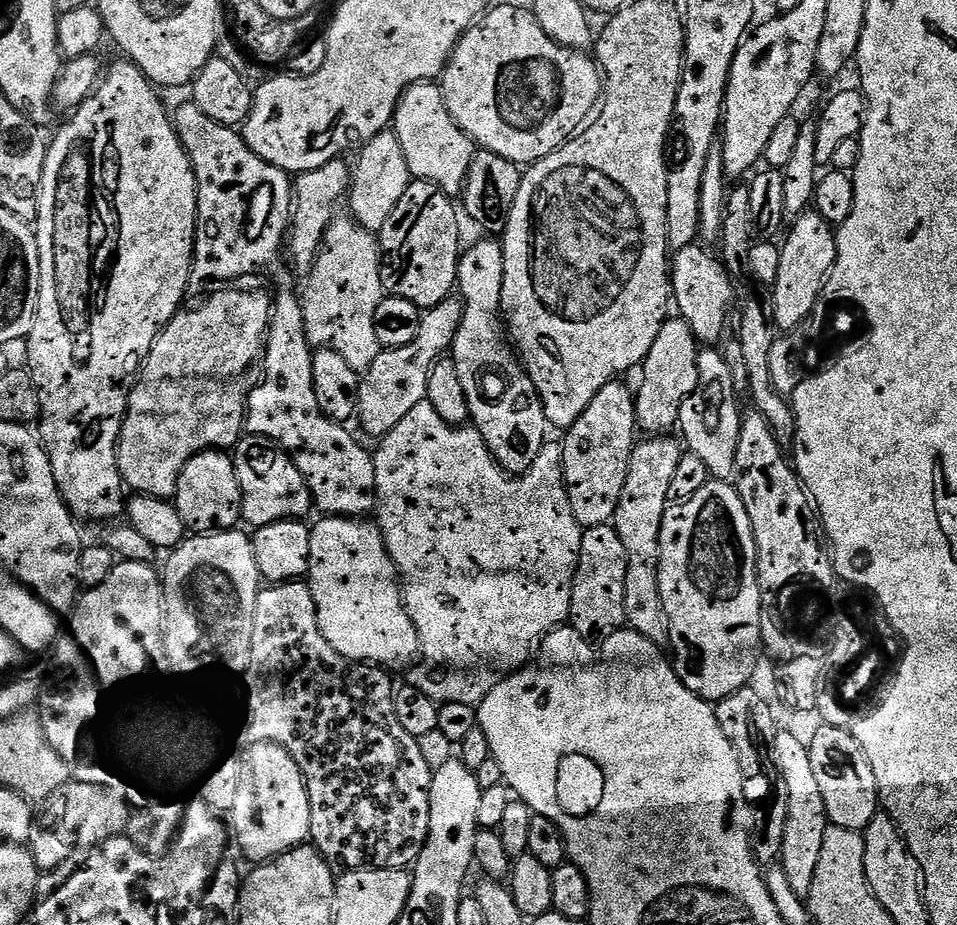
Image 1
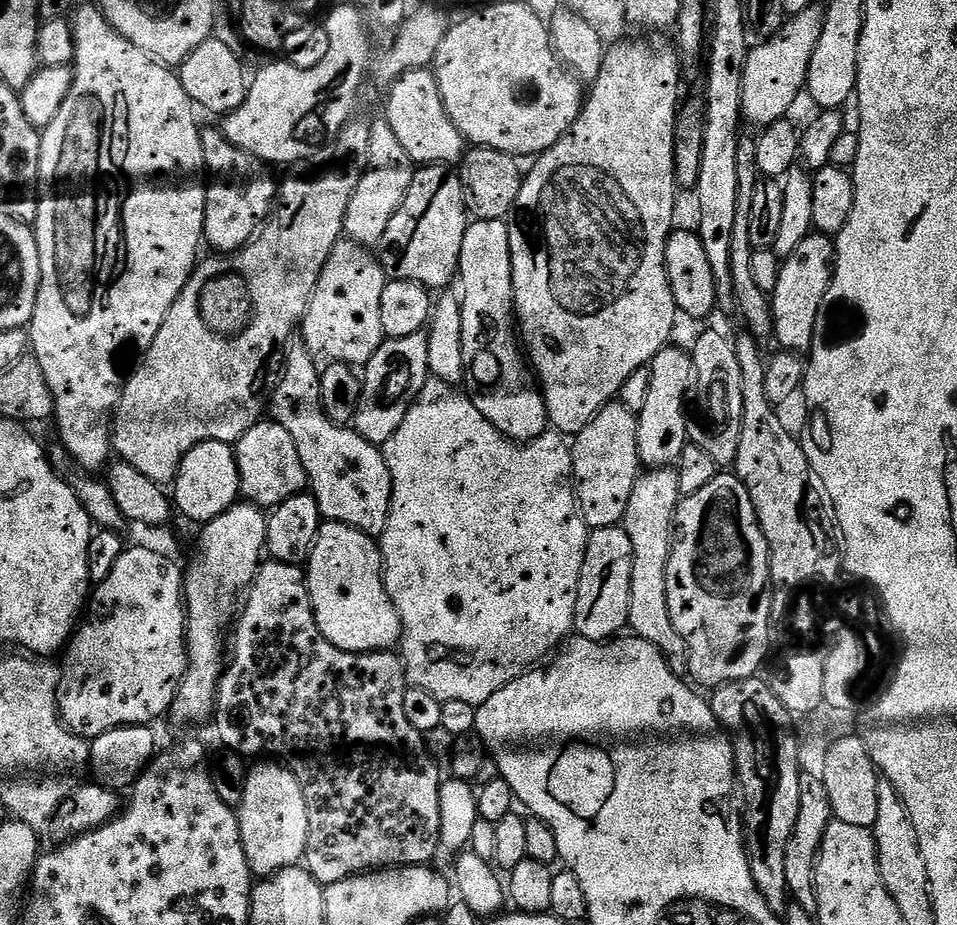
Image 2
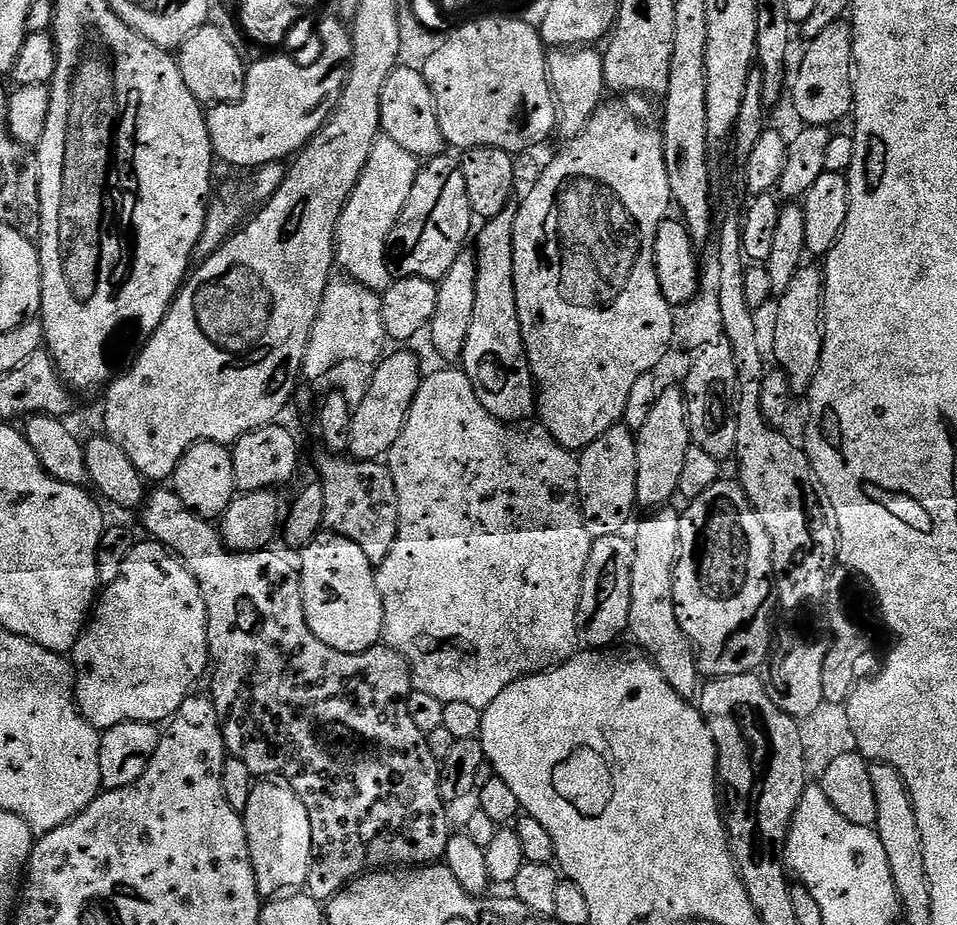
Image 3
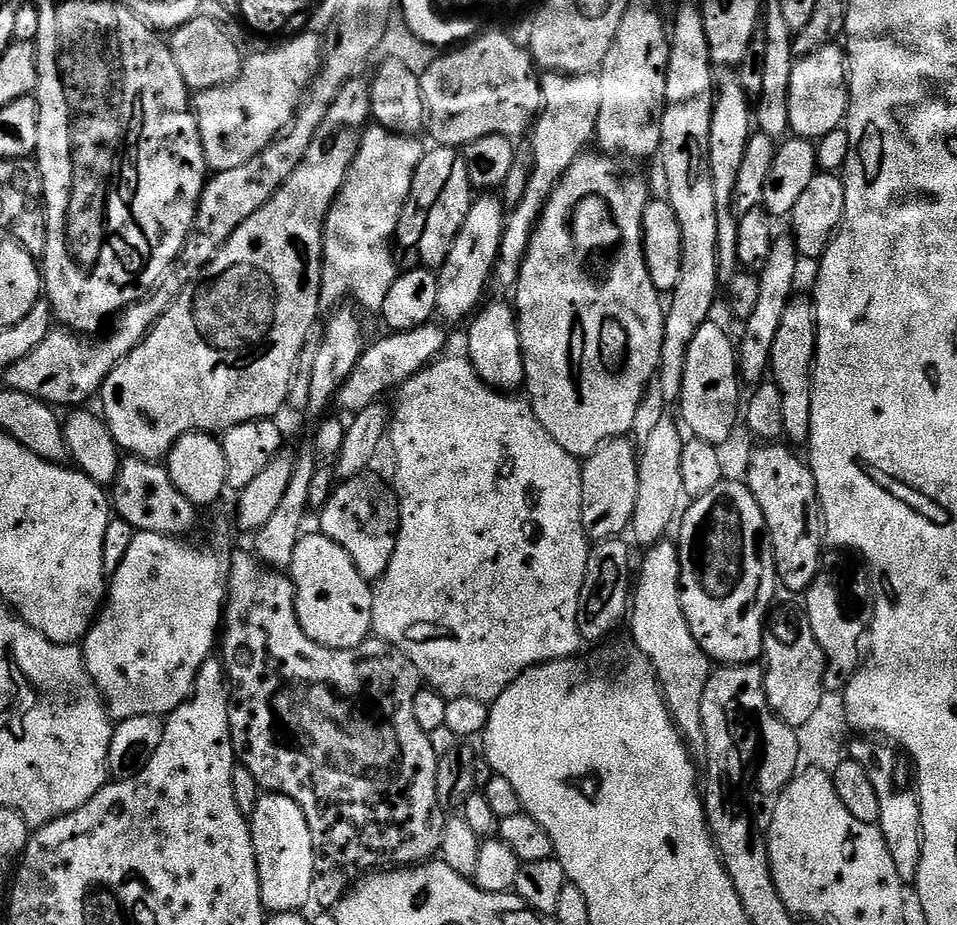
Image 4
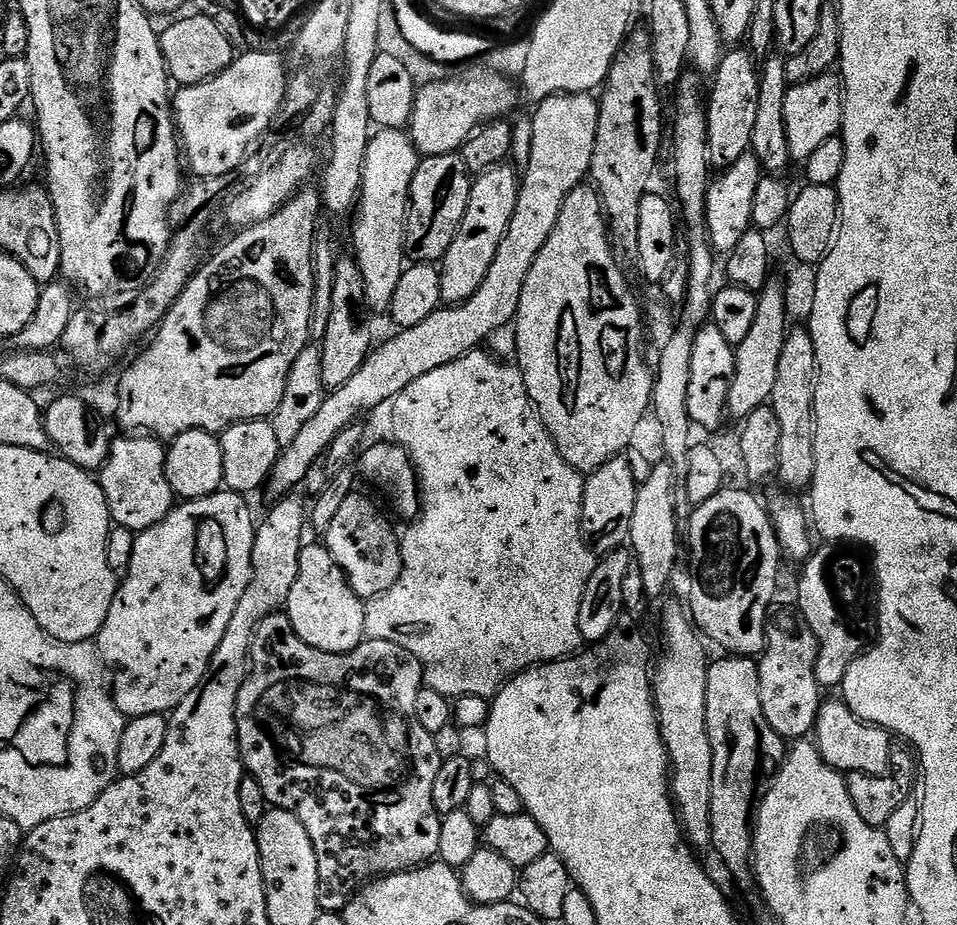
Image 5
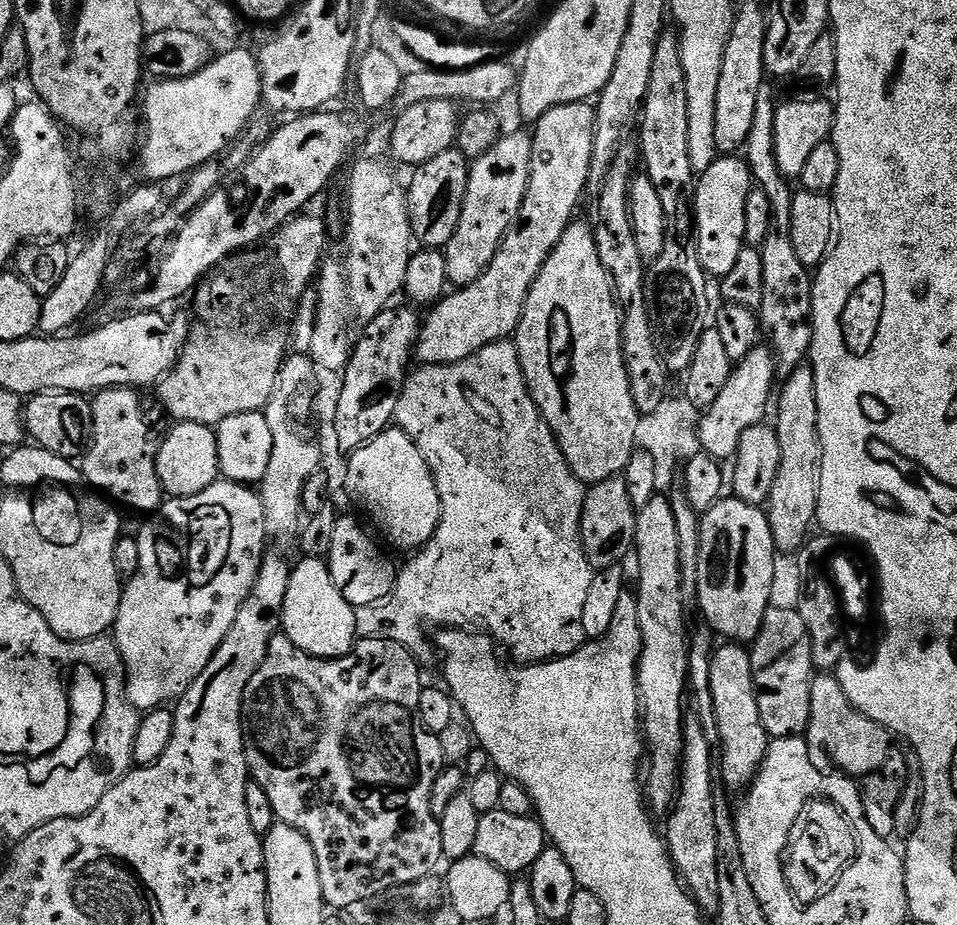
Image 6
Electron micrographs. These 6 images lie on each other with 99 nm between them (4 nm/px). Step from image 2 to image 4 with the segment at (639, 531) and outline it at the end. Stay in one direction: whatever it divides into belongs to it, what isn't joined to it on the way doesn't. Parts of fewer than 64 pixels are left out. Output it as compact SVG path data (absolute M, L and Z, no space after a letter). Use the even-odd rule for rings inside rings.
M665 538L659 544L647 549L644 561L639 561L638 575L634 580L634 591L630 596L630 624L632 620L631 643L646 654L656 672L656 682L664 694L668 713L680 735L693 749L704 747L702 726L702 694L706 694L706 682L714 671L713 661L698 646L680 601L680 550L671 539Z

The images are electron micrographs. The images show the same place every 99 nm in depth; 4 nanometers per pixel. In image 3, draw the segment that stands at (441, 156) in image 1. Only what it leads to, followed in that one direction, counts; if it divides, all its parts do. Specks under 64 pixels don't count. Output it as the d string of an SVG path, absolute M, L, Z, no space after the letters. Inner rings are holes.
M397 66L382 86L380 107L380 131L389 136L402 150L410 150L418 158L439 156L445 151L444 135L438 126L438 114L434 106L434 94L426 82L423 71L416 66Z

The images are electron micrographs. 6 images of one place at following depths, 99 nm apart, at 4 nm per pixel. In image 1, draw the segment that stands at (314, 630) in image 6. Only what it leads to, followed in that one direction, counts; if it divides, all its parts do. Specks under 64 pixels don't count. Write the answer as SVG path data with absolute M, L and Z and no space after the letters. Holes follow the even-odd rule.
M333 514L325 515L320 519L324 520L320 520L317 524L313 523L311 525L310 566L308 567L306 583L312 590L312 597L316 603L316 621L322 630L322 634L326 638L326 642L330 642L330 646L334 646L334 650L338 650L338 654L342 654L350 661L379 666L385 670L404 667L404 669L407 669L409 665L417 659L420 651L420 631L416 628L416 624L410 618L410 614L404 605L402 581L397 573L396 564L392 561L391 554L388 553L388 546L384 541L383 532L380 531L379 523L372 521L371 524L368 518L353 518L350 516L336 516Z

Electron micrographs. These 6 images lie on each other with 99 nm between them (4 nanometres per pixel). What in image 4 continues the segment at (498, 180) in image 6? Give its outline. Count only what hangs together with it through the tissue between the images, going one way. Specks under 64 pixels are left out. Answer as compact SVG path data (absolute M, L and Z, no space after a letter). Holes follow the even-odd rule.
M492 194L481 196L484 196L481 200L480 197L473 199L470 214L466 214L466 222L462 222L462 230L458 238L454 238L454 246L450 246L450 254L446 254L443 264L438 269L440 281L436 316L445 325L456 324L464 319L467 321L481 307L488 280L490 284L496 262L500 259L500 243L506 223L504 202L497 197L495 200L492 197L495 195Z

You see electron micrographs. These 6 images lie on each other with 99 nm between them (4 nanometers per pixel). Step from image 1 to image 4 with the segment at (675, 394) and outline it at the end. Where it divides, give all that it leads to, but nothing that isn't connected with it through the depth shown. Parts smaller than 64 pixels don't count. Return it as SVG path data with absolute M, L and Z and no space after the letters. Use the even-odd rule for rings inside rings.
M665 418L659 422L638 452L638 502L634 506L630 536L643 546L659 544L669 535L668 527L677 523L681 511L680 500L685 499L682 486L682 446L685 437L680 436L681 425L673 420Z

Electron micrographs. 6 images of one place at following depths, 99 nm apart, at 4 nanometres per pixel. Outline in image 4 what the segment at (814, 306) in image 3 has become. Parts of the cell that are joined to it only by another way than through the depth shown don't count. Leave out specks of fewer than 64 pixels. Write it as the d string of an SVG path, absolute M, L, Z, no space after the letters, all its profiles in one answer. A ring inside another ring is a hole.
M794 298L782 314L782 326L778 326L778 338L774 340L771 383L778 386L782 394L782 422L784 436L792 439L793 445L807 445L810 434L810 394L816 367L816 309L813 301Z

